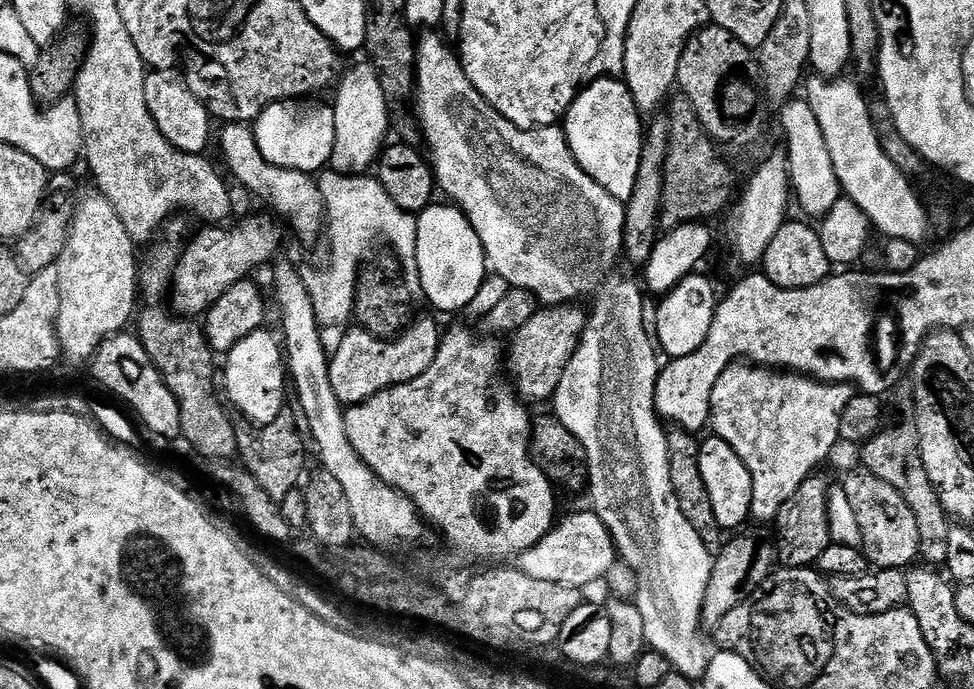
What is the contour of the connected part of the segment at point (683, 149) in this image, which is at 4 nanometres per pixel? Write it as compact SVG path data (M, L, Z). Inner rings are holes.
M684 95L671 97L666 108L666 119L668 153L664 163L664 189L660 203L663 223L673 229L681 224L708 222L711 216L718 215L727 206L732 196L732 172L727 162L720 157L721 149L696 118L691 102Z

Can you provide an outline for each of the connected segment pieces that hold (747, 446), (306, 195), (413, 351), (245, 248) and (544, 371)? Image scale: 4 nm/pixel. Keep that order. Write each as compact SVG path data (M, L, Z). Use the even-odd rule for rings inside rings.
M747 362L730 365L722 378L714 382L710 398L710 428L728 443L730 450L734 450L738 458L742 458L742 462L746 462L746 470L750 470L750 478L754 482L753 521L775 521L782 506L790 502L794 490L798 490L798 486L802 486L802 482L806 482L819 469L816 467L831 454L832 447L841 443L840 415L842 410L846 410L846 402L850 402L853 395L854 388L851 384L825 384L813 380L811 376L761 368Z
M225 123L224 128L219 129L220 150L224 154L224 162L232 171L232 176L248 192L253 192L268 209L271 210L281 221L288 220L288 224L301 236L308 240L325 231L326 217L324 214L324 199L320 193L320 185L307 172L298 170L286 170L266 162L262 158L262 150L256 145L255 131L247 123Z
M428 316L422 317L421 320L420 317L413 319L408 329L394 340L379 340L374 338L374 334L365 332L359 326L353 327L353 329L353 332L348 332L341 338L340 345L337 346L336 352L334 348L328 361L330 386L334 388L334 395L338 398L338 402L345 406L361 404L374 398L374 394L378 394L382 390L399 384L408 384L414 378L418 378L418 374L426 374L426 370L430 370L430 362L434 362L440 349L442 328L439 328Z
M271 215L268 216L248 216L245 220L238 221L233 228L224 228L228 226L201 227L201 232L196 237L193 235L183 245L178 266L172 272L170 289L170 304L171 300L173 304L171 307L179 315L185 318L203 317L208 309L214 306L214 302L218 302L218 298L222 298L222 294L226 294L226 290L230 290L230 286L249 279L255 268L262 267L279 250L280 243L284 240L283 234L280 233L279 226L281 227L281 225Z
M575 303L541 307L521 329L511 337L506 348L506 372L521 401L548 400L555 397L562 374L580 345L589 313L576 308Z

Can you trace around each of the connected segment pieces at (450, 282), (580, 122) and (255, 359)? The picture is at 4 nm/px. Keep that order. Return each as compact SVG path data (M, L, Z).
M452 204L429 205L419 213L416 223L416 255L420 286L427 300L442 312L465 311L477 297L478 289L488 276L487 260L477 231L465 214Z
M596 78L585 83L576 93L576 100L568 108L568 114L562 121L564 136L568 139L568 145L580 169L590 178L594 178L594 182L598 182L598 186L602 186L606 194L621 202L627 202L630 194L634 194L634 182L638 182L638 166L642 162L646 139L646 128L643 123L640 125L640 120L642 114L636 108L634 98L623 79Z
M261 330L254 334L246 334L238 346L234 346L226 354L228 360L222 364L222 388L227 399L232 399L231 407L241 412L248 420L253 420L256 426L263 426L274 422L285 411L284 384L286 388L286 357L281 341L276 340Z

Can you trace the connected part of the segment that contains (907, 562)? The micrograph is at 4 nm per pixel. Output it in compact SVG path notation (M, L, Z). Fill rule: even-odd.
M857 470L842 480L846 490L846 498L856 507L856 517L860 523L860 539L867 559L874 562L875 567L907 569L917 563L920 554L920 539L918 538L918 522L914 522L914 510L906 506L902 494L894 490L894 486L886 486L882 478L872 473ZM880 540L888 540L883 544Z

